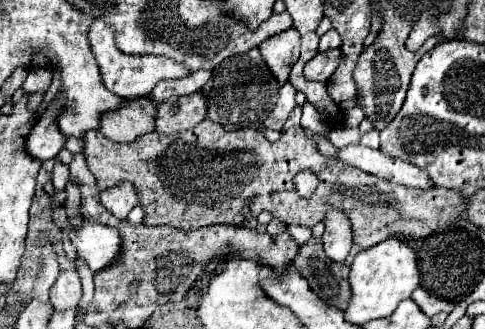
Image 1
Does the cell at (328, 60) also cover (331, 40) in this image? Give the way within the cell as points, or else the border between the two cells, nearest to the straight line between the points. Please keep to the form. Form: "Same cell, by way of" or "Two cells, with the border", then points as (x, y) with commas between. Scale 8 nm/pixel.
Two cells, with the border (319, 52), (341, 48)

